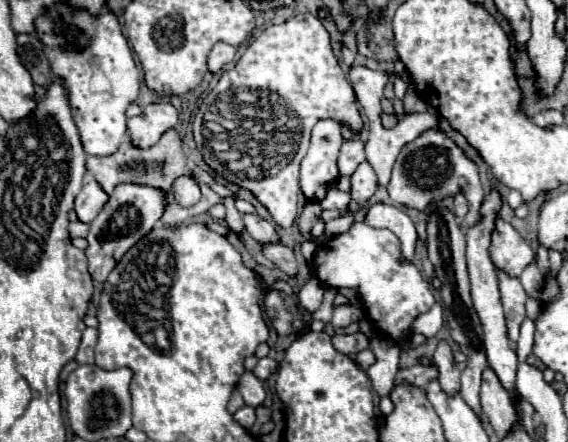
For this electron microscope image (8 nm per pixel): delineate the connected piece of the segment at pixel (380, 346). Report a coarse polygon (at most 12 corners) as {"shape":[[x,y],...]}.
{"shape":[[374,337],[376,355],[368,377],[378,395],[388,395],[398,373],[400,349],[386,337]]}

